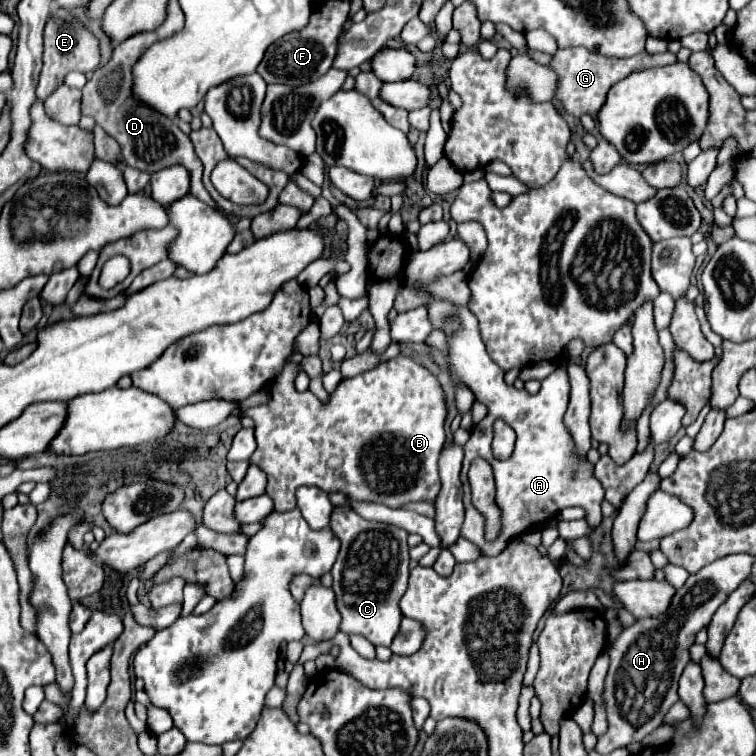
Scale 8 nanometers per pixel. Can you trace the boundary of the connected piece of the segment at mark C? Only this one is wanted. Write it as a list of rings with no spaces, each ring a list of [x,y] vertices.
[[[348,505],[342,507],[334,507],[332,517],[330,517],[330,527],[334,529],[334,533],[338,535],[338,539],[342,541],[342,549],[338,553],[338,559],[332,567],[332,577],[334,577],[334,593],[336,593],[336,605],[338,611],[342,613],[342,633],[360,633],[366,639],[370,639],[374,645],[384,645],[390,647],[392,639],[396,637],[398,629],[400,629],[400,621],[402,621],[402,613],[400,613],[400,597],[406,591],[408,585],[408,543],[406,537],[408,533],[400,527],[388,525],[388,523],[380,523],[380,521],[366,521],[362,517],[358,517]]]

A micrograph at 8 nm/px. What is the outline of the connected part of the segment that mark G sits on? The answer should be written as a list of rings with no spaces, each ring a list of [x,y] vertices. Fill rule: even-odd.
[[[558,49],[552,55],[550,67],[558,75],[556,99],[560,101],[562,109],[576,119],[580,119],[582,115],[590,115],[598,123],[598,111],[604,105],[606,93],[614,83],[622,81],[632,71],[640,71],[640,69],[648,69],[648,67],[664,67],[664,65],[672,65],[672,63],[676,63],[676,55],[670,51],[658,53],[658,55],[642,53],[642,55],[634,55],[630,59],[608,59],[608,57],[590,53],[586,49]]]

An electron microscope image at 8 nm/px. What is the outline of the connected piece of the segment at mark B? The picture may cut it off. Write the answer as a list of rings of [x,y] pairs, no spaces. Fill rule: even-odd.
[[[398,355],[356,377],[342,379],[328,405],[322,405],[310,389],[304,393],[294,389],[298,373],[297,365],[286,365],[274,381],[274,397],[268,405],[240,409],[242,417],[250,417],[256,423],[258,449],[250,463],[256,463],[268,475],[266,495],[274,501],[274,511],[294,509],[296,489],[302,485],[312,485],[326,493],[342,491],[354,499],[378,501],[388,507],[400,507],[410,501],[432,503],[436,499],[440,489],[438,457],[446,441],[444,423],[448,417],[446,395],[436,375],[414,363],[414,359]]]

